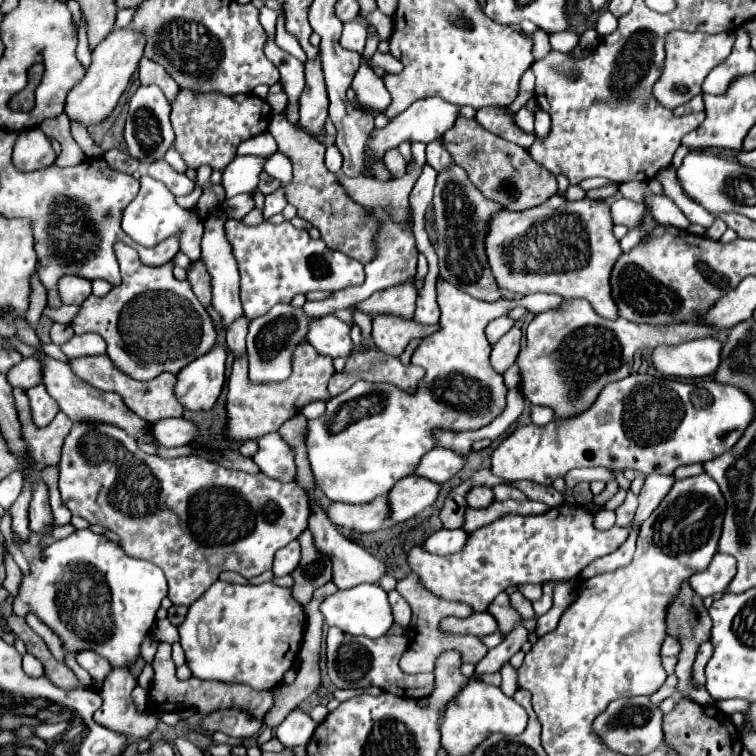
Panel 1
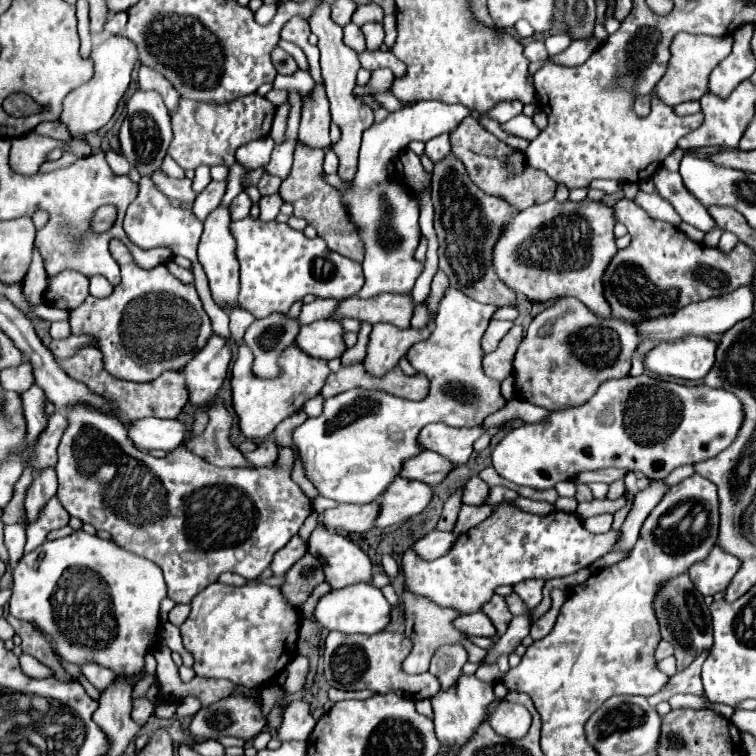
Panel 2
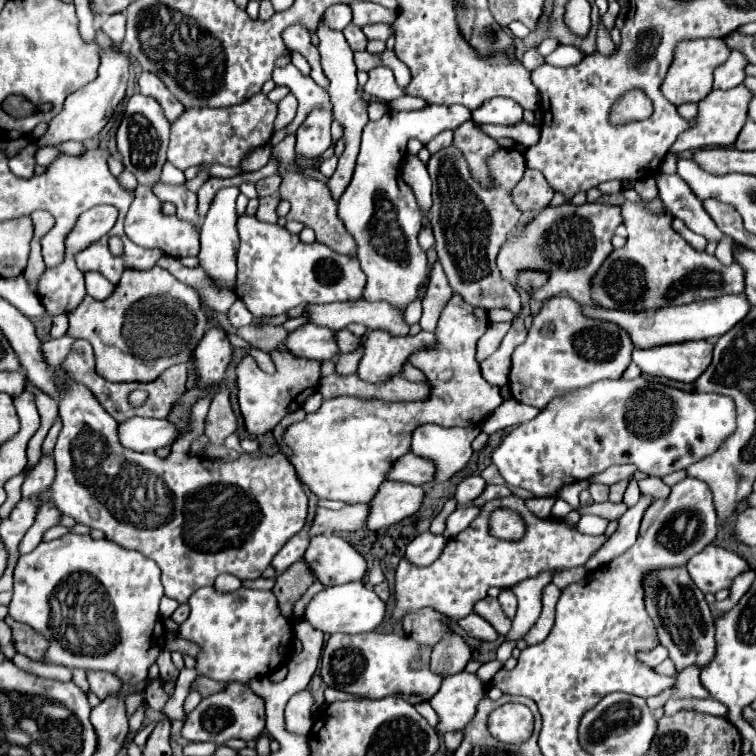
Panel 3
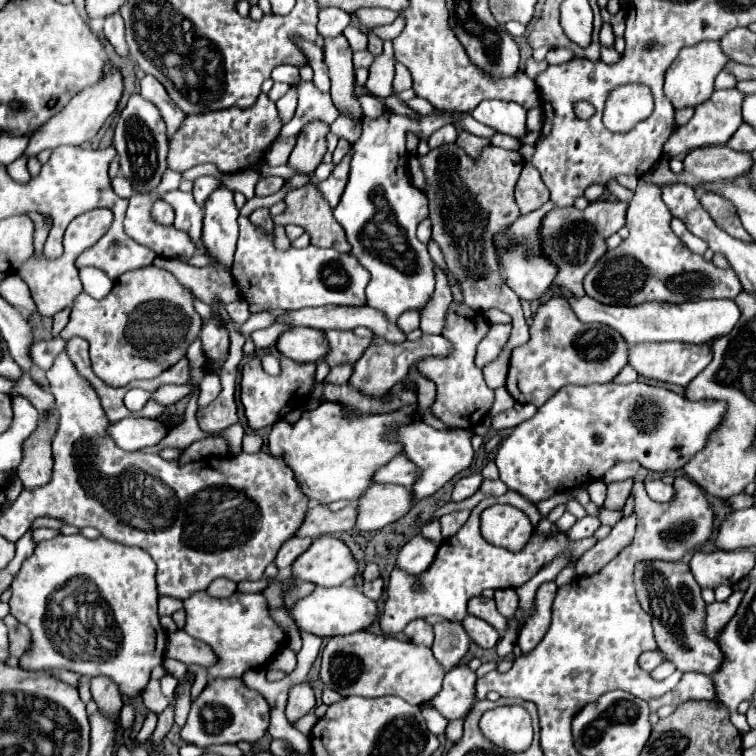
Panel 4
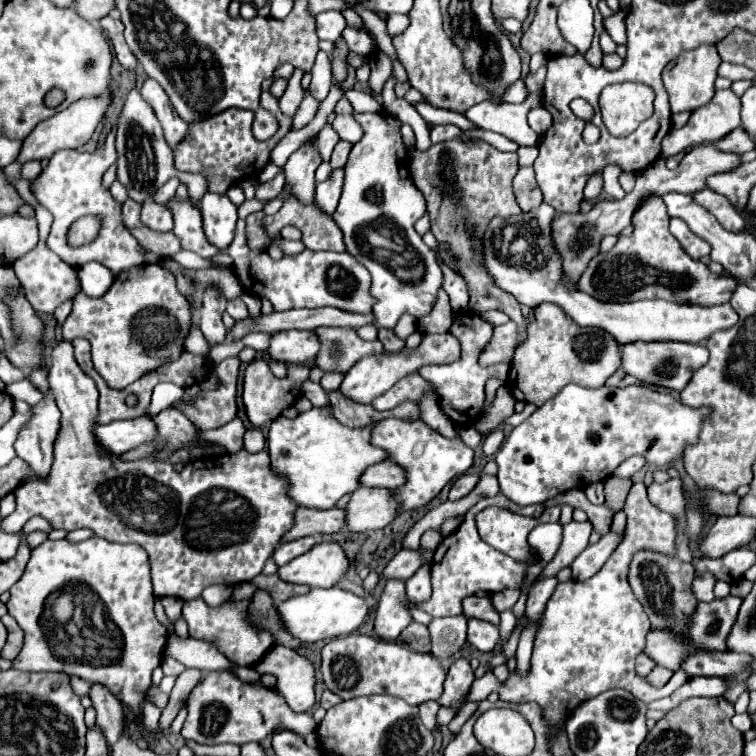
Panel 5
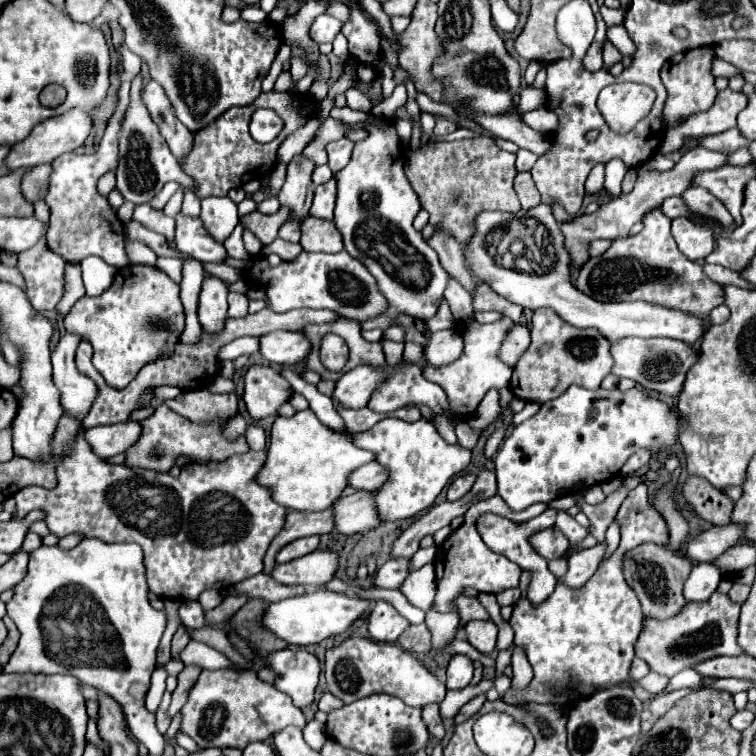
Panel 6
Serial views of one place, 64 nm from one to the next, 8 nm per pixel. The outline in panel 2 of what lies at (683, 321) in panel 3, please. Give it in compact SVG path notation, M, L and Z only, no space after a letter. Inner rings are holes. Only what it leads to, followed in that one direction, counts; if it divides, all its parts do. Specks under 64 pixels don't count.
M740 286L730 294L700 302L700 304L690 304L688 308L682 308L680 312L674 312L672 316L662 316L656 320L646 320L646 324L638 324L640 328L640 336L642 336L642 344L638 348L640 356L644 356L652 344L658 344L662 340L678 340L678 338L686 338L688 334L694 336L710 336L710 334L724 334L726 330L730 330L736 322L752 316L752 304L754 304L754 294L752 294L752 286Z

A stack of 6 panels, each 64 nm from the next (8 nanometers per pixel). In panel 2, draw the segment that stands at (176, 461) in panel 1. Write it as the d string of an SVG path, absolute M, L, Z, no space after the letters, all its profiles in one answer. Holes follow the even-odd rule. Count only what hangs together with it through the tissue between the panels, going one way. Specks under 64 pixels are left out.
M68 408L68 412L64 412L68 416L70 426L66 428L62 442L58 446L58 464L56 464L56 474L58 474L58 500L62 502L62 506L68 510L70 516L80 518L86 524L92 524L96 530L106 530L112 534L112 540L122 546L124 550L138 554L142 558L152 560L154 564L158 564L164 572L164 580L168 584L168 598L172 598L176 604L190 604L192 598L196 594L200 594L206 586L210 586L212 582L218 580L218 576L222 572L236 572L240 576L244 576L246 580L256 580L272 562L272 556L290 542L292 536L298 534L298 530L302 528L304 520L310 514L310 498L300 490L300 486L296 482L292 482L290 472L292 472L292 464L294 464L294 452L290 448L282 448L280 450L280 468L218 468L208 464L206 460L194 456L192 452L188 452L182 444L182 448L176 448L172 452L168 452L164 458L154 458L148 452L138 450L132 440L128 438L126 428L122 426L122 422L118 422L112 416L100 416L100 412L92 412L92 408Z

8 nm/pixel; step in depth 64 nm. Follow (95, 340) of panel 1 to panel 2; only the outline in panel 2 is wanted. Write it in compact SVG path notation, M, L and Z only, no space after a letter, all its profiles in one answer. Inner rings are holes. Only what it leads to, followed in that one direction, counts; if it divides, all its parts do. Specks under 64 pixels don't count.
M70 336L70 338L64 338L64 340L52 340L52 344L50 344L50 350L52 350L52 354L58 358L58 360L64 360L64 358L70 358L70 356L74 356L80 348L84 348L84 346L94 346L94 348L98 348L96 346L96 342L94 342L96 338L90 338L90 336Z

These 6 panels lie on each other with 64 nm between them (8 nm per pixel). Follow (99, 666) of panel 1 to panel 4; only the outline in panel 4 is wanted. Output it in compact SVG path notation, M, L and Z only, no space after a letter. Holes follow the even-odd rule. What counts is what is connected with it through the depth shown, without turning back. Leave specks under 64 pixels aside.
M96 676L90 680L90 690L92 690L92 698L96 700L98 708L106 714L116 718L120 714L120 708L124 704L118 686L114 684L114 680L110 680L108 676Z

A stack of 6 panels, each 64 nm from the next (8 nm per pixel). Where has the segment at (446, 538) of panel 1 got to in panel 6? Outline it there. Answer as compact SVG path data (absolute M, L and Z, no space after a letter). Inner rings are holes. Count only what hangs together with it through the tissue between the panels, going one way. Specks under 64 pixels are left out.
M390 558L372 578L378 588L400 588L400 584L410 574L410 558Z

